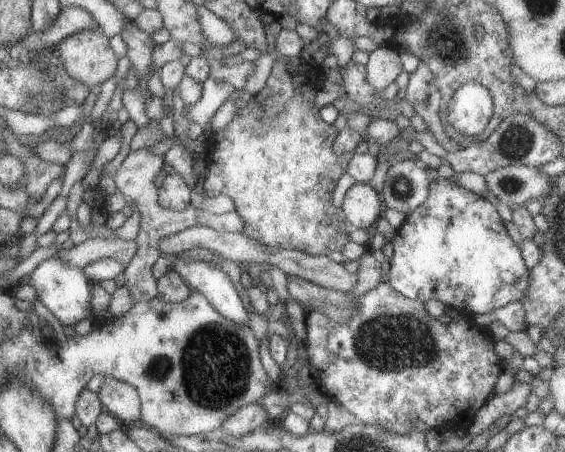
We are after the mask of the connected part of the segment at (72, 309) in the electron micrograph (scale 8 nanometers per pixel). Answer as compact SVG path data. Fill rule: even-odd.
M51 255L45 261L41 261L28 274L25 281L33 287L39 302L57 318L59 324L75 326L75 323L81 319L90 319L89 299L91 299L91 291L87 277L83 275L83 271L79 267L71 267L63 261L59 261L55 255Z

